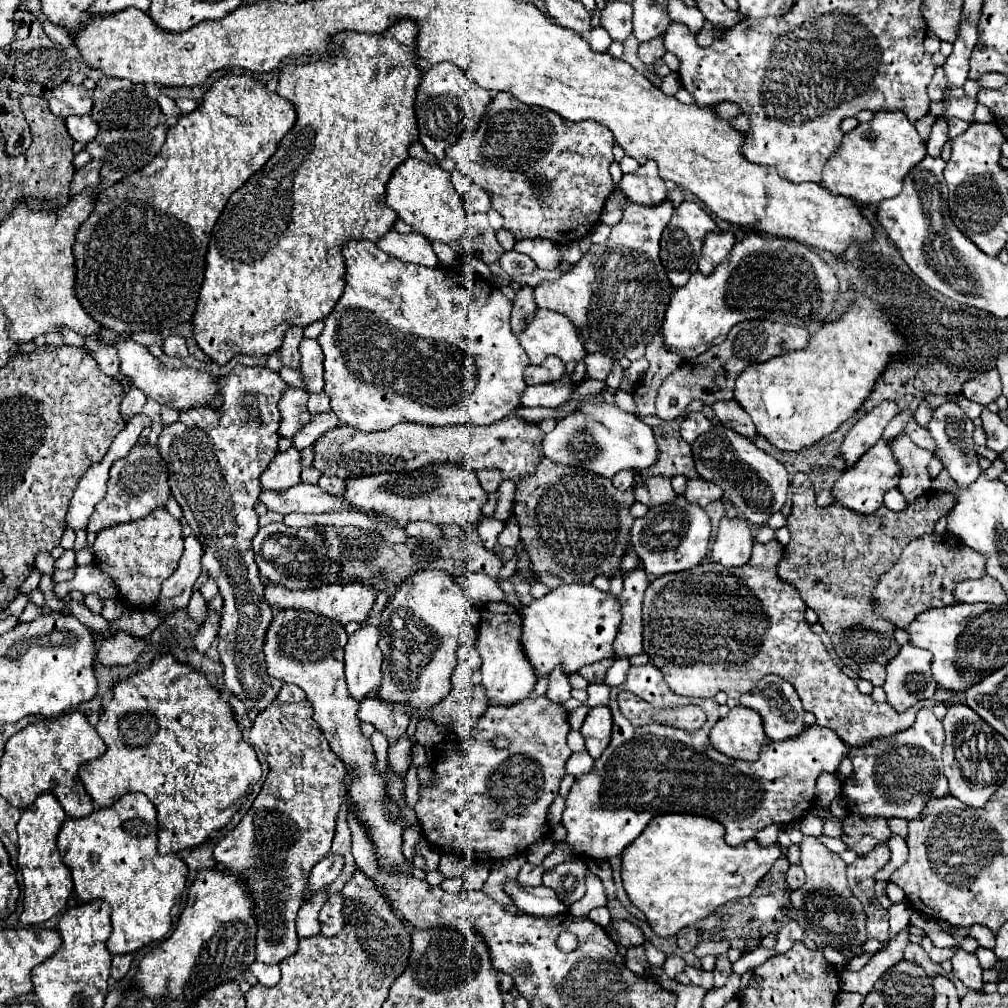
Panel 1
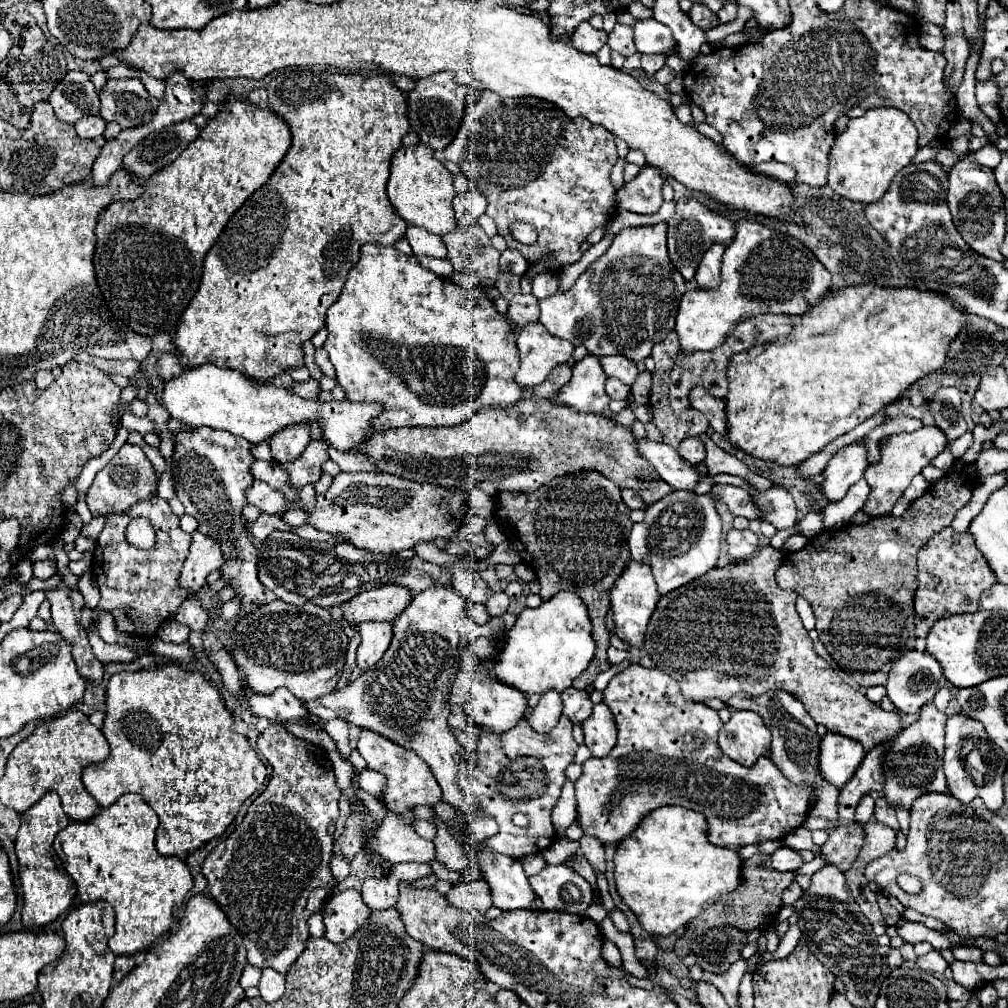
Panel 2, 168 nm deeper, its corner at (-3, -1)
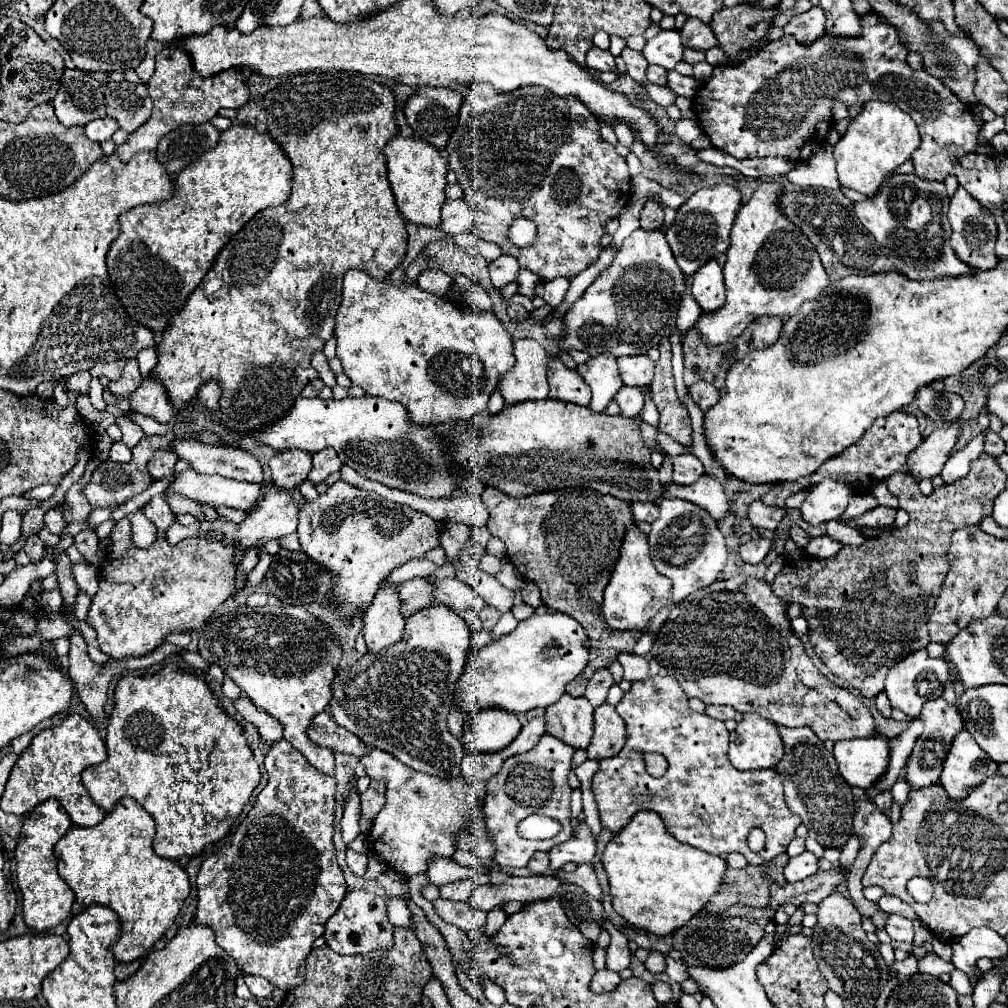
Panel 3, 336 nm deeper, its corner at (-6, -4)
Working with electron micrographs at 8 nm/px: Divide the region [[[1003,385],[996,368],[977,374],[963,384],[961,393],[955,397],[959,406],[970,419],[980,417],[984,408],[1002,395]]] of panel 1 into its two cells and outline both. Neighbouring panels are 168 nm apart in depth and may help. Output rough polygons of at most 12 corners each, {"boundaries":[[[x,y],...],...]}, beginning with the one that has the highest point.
{"boundaries":[[[996,368],[963,384],[962,395],[987,406],[1002,395]],[[962,392],[955,397],[970,419],[980,417],[985,406],[968,399]]]}

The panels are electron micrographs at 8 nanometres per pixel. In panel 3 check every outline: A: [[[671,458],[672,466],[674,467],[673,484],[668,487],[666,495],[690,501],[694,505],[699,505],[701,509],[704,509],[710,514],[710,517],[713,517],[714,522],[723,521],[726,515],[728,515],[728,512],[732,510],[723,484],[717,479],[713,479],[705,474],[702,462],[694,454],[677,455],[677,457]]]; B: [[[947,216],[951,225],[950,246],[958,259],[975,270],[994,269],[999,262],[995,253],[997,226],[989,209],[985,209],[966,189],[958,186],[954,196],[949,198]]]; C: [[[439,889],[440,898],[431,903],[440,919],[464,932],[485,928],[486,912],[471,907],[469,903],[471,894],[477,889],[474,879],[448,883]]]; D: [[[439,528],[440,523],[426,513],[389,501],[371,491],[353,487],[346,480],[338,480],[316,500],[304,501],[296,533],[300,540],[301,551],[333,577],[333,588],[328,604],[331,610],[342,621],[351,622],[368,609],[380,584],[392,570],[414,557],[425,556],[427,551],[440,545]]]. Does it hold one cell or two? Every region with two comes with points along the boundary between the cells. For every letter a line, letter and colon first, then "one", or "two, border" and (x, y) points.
A: two, border (704, 474), (689, 485), (673, 484)
B: one
C: two, border (440, 898), (454, 900), (468, 902)
D: one

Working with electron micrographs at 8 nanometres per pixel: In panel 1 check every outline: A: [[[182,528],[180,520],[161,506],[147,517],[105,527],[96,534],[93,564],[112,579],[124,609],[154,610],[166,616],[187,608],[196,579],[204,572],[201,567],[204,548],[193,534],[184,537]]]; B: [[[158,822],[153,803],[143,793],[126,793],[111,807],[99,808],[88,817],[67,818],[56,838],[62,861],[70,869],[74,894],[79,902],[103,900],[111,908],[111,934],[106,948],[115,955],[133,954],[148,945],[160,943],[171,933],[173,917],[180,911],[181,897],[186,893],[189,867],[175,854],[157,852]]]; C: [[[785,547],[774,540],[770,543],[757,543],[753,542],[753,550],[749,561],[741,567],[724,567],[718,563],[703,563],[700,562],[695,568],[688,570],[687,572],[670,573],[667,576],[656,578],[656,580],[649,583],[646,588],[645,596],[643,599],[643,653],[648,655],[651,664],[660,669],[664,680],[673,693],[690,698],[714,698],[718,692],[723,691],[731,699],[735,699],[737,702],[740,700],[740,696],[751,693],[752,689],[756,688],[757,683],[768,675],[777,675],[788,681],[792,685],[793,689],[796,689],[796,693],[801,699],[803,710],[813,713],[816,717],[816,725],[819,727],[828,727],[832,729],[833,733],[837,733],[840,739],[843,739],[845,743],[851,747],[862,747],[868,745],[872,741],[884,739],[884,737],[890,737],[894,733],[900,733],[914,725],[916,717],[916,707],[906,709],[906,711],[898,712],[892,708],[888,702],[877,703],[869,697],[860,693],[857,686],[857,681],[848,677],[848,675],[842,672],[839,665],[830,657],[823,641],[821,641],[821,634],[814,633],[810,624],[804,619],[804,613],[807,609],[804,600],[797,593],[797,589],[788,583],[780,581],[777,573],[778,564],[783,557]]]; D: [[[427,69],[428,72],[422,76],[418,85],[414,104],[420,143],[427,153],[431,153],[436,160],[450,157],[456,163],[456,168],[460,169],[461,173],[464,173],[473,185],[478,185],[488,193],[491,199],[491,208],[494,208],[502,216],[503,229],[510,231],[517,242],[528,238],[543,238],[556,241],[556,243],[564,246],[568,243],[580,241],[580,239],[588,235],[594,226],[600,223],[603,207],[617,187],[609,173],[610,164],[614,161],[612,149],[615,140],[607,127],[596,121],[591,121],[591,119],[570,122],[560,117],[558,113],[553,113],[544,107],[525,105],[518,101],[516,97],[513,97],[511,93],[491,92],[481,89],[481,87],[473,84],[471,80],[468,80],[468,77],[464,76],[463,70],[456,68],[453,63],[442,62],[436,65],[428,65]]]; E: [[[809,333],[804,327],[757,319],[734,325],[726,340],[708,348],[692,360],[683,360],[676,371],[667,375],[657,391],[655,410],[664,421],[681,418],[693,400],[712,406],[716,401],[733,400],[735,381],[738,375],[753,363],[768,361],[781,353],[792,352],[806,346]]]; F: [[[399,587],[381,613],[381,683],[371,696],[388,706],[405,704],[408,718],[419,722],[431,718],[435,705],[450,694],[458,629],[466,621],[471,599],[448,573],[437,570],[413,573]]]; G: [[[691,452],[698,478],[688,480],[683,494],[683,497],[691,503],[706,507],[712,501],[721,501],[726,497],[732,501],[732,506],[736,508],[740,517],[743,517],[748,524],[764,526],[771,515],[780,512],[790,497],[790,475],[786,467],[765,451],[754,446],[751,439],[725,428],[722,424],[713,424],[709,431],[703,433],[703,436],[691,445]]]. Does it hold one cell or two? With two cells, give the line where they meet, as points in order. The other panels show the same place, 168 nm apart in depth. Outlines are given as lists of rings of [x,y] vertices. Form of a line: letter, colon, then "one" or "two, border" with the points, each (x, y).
A: two, border (185, 537), (175, 568), (161, 583), (154, 609)
B: one
C: one
D: two, border (495, 92), (491, 96), (491, 100), (476, 127), (454, 142), (445, 151), (447, 156)
E: one
F: one
G: two, border (698, 477), (717, 484), (725, 496)

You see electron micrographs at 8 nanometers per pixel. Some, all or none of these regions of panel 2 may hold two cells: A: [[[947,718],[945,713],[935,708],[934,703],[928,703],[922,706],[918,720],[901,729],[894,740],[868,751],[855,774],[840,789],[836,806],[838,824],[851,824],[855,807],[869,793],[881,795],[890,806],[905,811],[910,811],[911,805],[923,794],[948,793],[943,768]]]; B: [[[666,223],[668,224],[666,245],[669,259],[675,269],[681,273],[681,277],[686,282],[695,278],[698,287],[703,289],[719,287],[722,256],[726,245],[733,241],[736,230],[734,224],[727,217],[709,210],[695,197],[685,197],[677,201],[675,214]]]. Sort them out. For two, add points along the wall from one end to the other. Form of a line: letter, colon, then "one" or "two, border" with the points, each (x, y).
A: two, border (888, 744), (884, 749), (881, 761), (883, 782), (880, 794)
B: two, border (726, 244), (717, 242), (704, 253), (695, 270), (694, 277)

